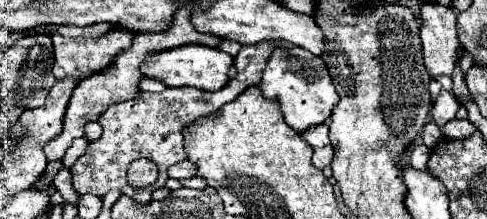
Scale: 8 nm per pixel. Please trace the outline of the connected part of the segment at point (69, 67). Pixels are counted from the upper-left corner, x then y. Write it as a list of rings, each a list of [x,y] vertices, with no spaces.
[[[114,27],[114,31],[110,31],[106,35],[100,35],[98,39],[94,39],[94,37],[64,37],[64,35],[54,33],[52,41],[54,41],[56,63],[54,63],[52,73],[54,73],[56,79],[64,79],[64,77],[86,79],[88,75],[92,75],[92,73],[102,71],[104,67],[108,67],[108,63],[114,59],[116,53],[128,49],[132,45],[134,35],[136,35],[134,31],[120,29],[120,27]]]

